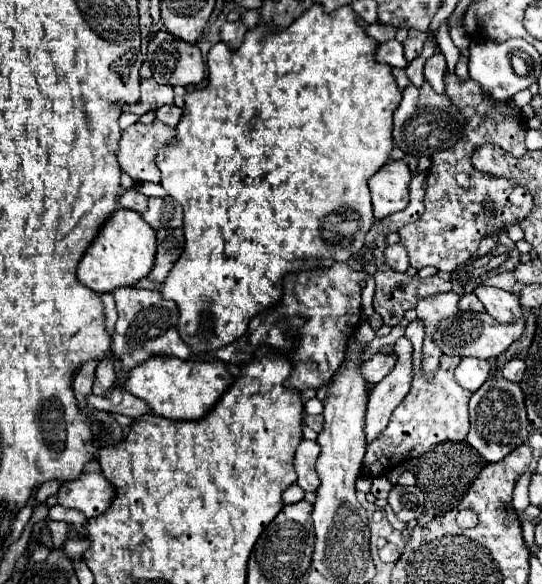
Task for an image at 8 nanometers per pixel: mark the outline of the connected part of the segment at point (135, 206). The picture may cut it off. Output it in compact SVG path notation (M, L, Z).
M127 189L123 195L119 195L119 205L121 207L127 207L127 209L133 209L137 213L143 213L147 209L147 195L135 191L135 189Z

